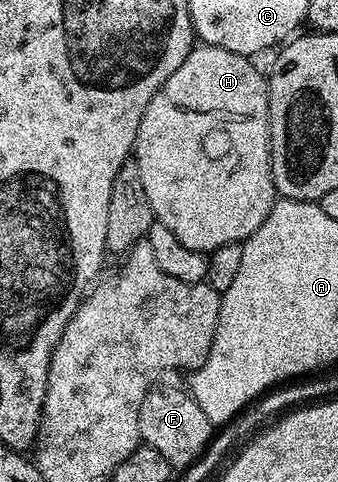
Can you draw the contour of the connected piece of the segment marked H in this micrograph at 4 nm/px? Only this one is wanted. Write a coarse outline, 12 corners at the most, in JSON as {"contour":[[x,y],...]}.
{"contour":[[197,45],[138,124],[155,221],[244,243],[278,200],[268,84]]}

